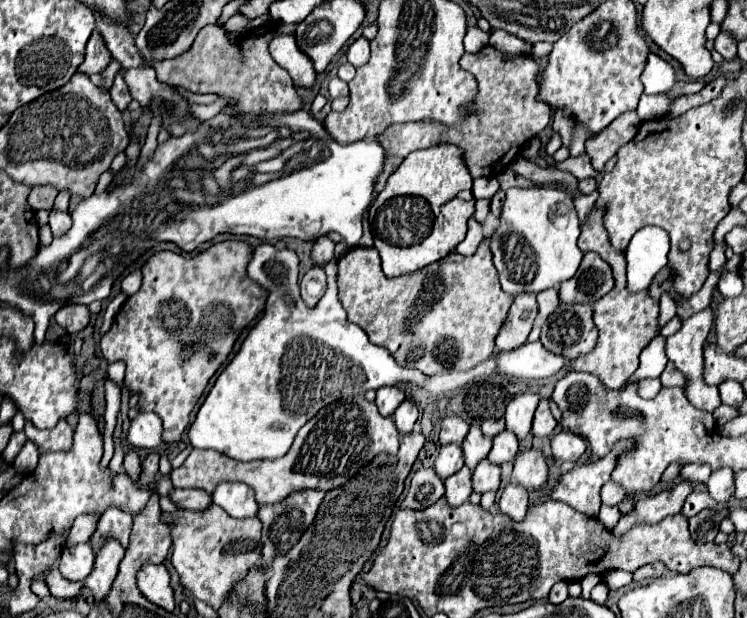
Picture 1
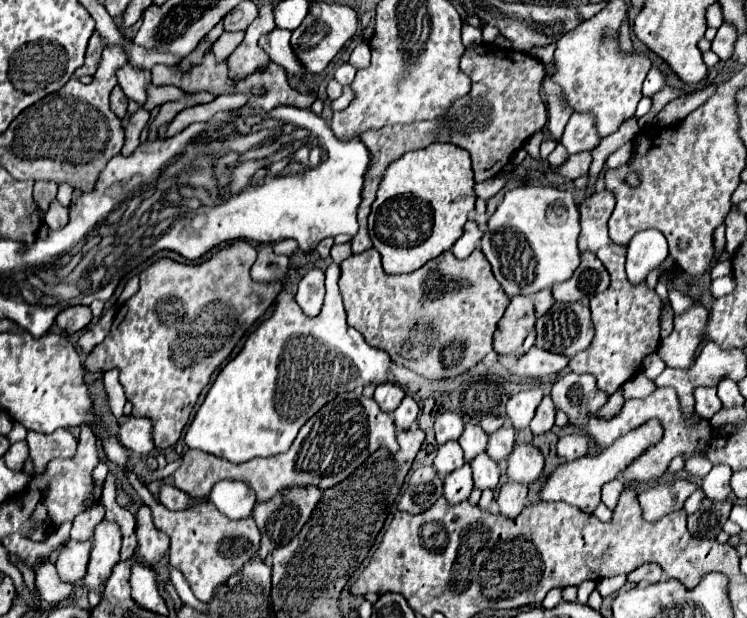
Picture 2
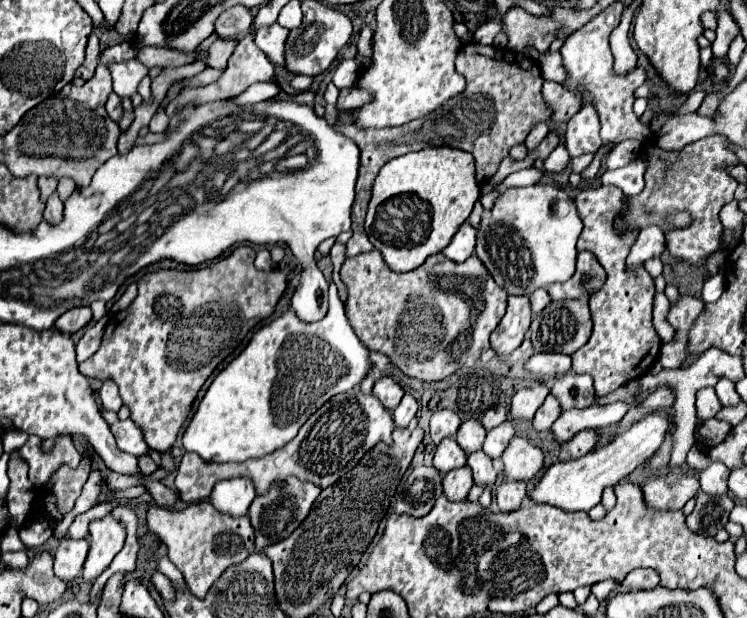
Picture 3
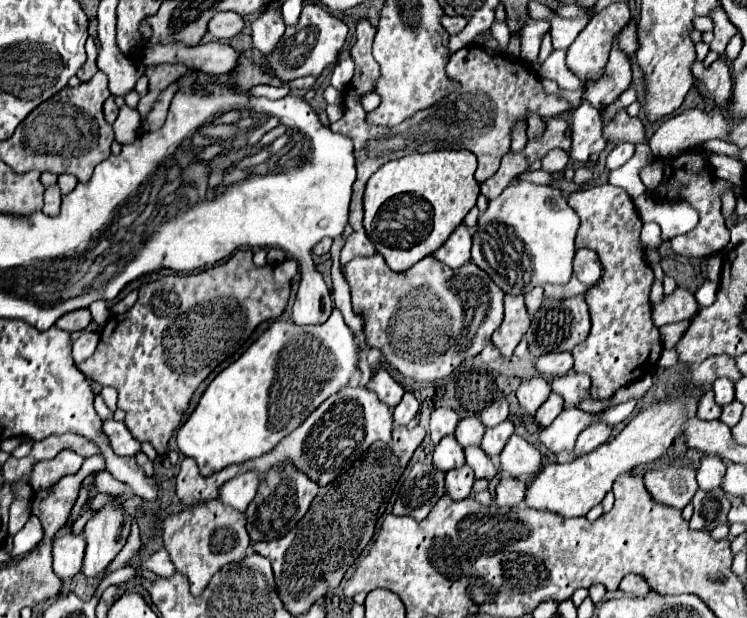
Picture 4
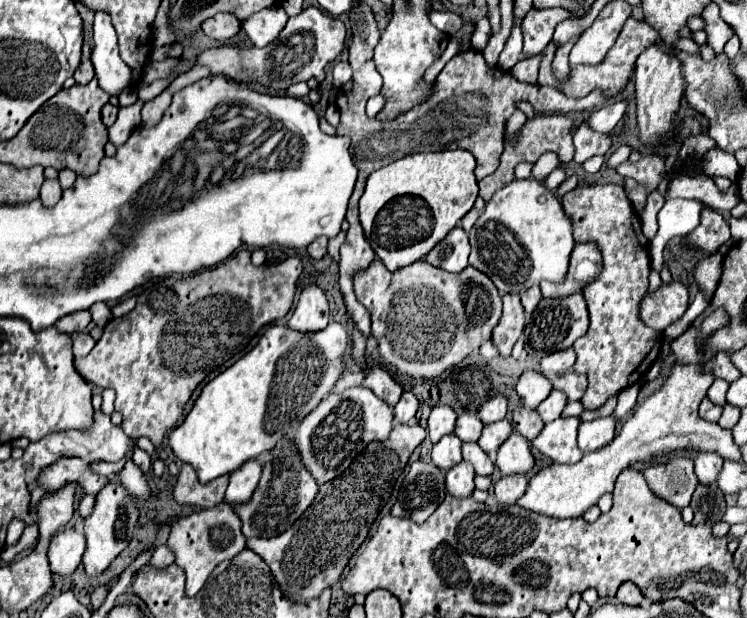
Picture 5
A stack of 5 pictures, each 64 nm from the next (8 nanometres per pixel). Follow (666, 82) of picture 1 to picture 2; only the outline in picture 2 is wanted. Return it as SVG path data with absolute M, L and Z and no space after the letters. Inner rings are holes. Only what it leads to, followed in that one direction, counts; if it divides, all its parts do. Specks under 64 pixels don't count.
M652 66L646 80L644 80L644 88L642 88L642 94L644 96L654 96L656 92L660 92L662 88L666 86L666 74L658 68L658 66Z

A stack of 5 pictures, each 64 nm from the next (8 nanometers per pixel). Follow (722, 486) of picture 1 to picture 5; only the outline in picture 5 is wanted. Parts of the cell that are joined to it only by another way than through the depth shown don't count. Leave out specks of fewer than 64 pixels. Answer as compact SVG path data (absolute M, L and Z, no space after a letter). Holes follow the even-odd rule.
M698 452L694 458L694 466L696 466L696 476L700 480L700 484L710 486L716 482L720 468L722 468L722 456L718 456L716 452Z

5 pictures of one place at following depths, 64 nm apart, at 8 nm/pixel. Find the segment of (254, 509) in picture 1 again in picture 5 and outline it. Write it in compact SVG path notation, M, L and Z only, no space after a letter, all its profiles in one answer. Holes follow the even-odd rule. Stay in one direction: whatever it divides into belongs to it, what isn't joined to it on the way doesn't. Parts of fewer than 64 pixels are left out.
M248 460L246 464L242 464L236 472L230 474L230 484L226 488L224 500L232 506L240 506L248 502L258 486L260 474L262 474L262 466L258 460Z

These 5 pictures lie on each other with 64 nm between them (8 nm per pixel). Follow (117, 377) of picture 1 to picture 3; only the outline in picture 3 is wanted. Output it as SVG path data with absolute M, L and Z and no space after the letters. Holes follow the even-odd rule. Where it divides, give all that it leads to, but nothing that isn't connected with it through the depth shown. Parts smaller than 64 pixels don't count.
M106 380L100 388L100 400L102 400L102 406L106 410L112 410L118 414L118 410L122 408L122 398L120 398L120 392L118 392L118 384L114 380Z

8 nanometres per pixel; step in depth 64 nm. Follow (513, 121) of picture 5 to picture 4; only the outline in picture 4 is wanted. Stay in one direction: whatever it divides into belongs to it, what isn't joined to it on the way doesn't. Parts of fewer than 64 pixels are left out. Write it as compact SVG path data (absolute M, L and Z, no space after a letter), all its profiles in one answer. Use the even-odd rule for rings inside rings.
M518 120L518 122L512 128L512 142L511 142L511 151L519 152L527 144L528 139L526 135L527 122L525 120Z

